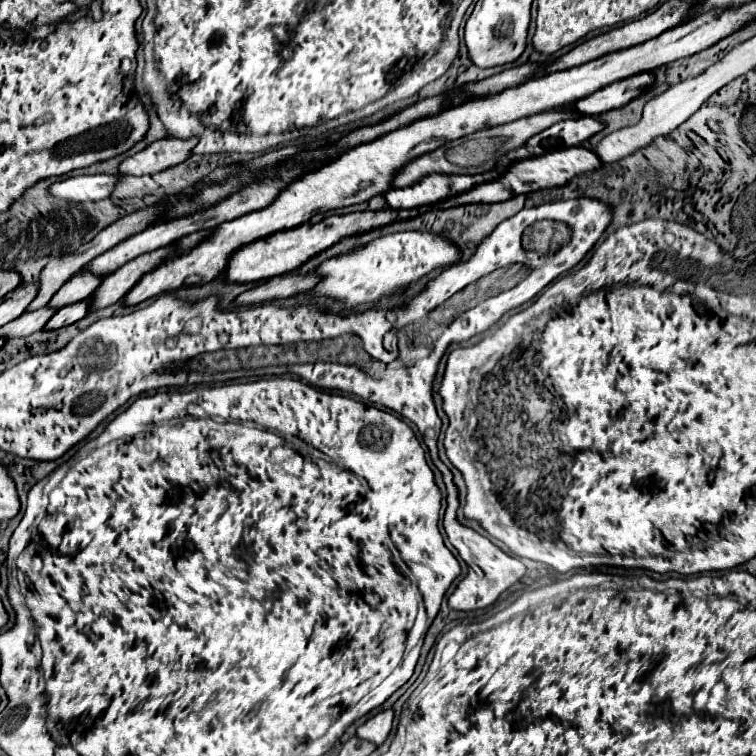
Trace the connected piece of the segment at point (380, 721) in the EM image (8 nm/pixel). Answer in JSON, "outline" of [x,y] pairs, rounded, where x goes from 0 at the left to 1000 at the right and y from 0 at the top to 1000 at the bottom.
{"outline":[[[508,938],[508,940],[492,946],[484,956],[479,956],[474,962],[474,975],[503,985],[513,975],[513,970],[519,964],[519,951],[521,951],[521,940],[519,938]]]}

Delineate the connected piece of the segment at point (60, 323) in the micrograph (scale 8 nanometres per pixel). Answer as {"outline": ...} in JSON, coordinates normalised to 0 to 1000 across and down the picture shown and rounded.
{"outline":[[[108,396],[103,401],[95,401],[95,403],[74,411],[74,417],[66,422],[61,435],[79,435],[79,433],[87,433],[87,430],[95,430],[95,427],[106,425],[111,417],[116,417],[119,406],[122,406],[119,396]]]}

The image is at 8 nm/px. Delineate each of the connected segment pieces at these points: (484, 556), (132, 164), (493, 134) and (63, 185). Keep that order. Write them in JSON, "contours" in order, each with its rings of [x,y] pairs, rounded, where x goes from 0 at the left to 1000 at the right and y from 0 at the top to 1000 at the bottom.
{"contours":[[[[566,581],[563,589],[566,589],[566,594],[569,594],[569,607],[571,607],[571,612],[582,620],[582,626],[585,626],[585,631],[587,631],[587,639],[590,639],[590,647],[593,647],[593,673],[590,673],[590,681],[587,681],[590,708],[593,708],[595,718],[603,724],[603,729],[608,731],[608,737],[611,737],[614,742],[622,742],[619,747],[630,747],[630,755],[622,753],[619,761],[616,761],[616,766],[611,766],[611,769],[606,771],[603,782],[593,790],[593,800],[595,800],[595,806],[603,806],[603,808],[640,806],[640,803],[651,800],[664,782],[669,782],[675,774],[680,774],[680,771],[693,761],[696,750],[693,750],[685,739],[680,739],[680,737],[669,734],[664,726],[659,726],[646,710],[640,710],[640,708],[635,708],[635,705],[624,702],[622,697],[614,697],[614,694],[608,694],[608,692],[603,689],[606,647],[603,647],[603,642],[601,642],[601,636],[598,636],[598,626],[595,626],[595,620],[579,607],[577,581]]],[[[220,181],[212,187],[204,187],[190,200],[164,210],[159,216],[159,229],[164,231],[204,231],[222,221],[230,221],[235,216],[243,216],[249,205],[254,205],[254,197],[259,194],[262,184],[235,184],[235,181]]],[[[720,147],[714,152],[701,152],[693,157],[683,157],[677,163],[667,163],[661,168],[646,168],[640,173],[630,173],[624,179],[616,179],[614,184],[601,184],[598,189],[587,189],[587,194],[579,194],[577,200],[561,202],[553,210],[548,210],[545,216],[537,216],[519,237],[521,247],[542,247],[548,242],[553,242],[558,234],[569,231],[569,229],[587,229],[587,231],[627,231],[627,229],[640,229],[648,226],[656,218],[656,210],[661,205],[667,205],[669,200],[677,200],[688,192],[693,192],[704,179],[720,173],[722,168],[743,160],[743,157],[759,157],[767,155],[765,149],[757,147]]],[[[130,229],[130,231],[108,231],[77,239],[69,245],[69,258],[95,266],[132,266],[146,261],[151,247],[156,245],[156,231]]]]}

